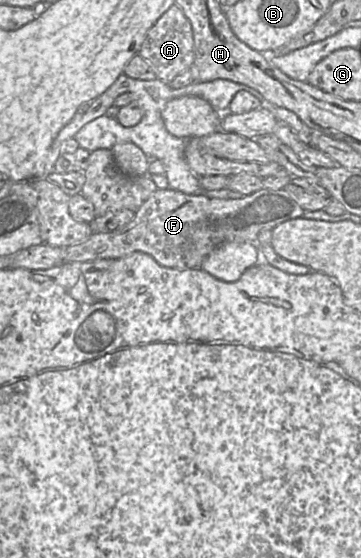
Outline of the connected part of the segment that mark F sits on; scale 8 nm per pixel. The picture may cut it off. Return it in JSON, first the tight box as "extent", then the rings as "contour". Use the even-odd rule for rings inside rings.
{"extent":[64,188,304,269],"contour":[[[171,188],[157,189],[136,211],[135,217],[124,228],[107,233],[93,233],[87,240],[64,248],[64,262],[89,262],[99,259],[120,259],[134,252],[152,256],[160,265],[176,269],[200,268],[202,262],[218,247],[230,242],[255,242],[263,230],[302,217],[304,209],[285,190],[262,188],[239,199],[210,198],[189,195]]]}

